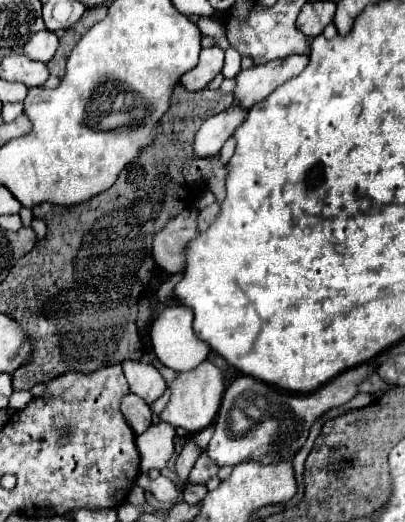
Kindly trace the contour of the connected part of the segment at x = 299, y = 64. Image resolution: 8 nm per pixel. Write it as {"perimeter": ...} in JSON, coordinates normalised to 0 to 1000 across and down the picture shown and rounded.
{"perimeter":[[[714,105],[709,113],[669,117],[649,128],[595,132],[580,148],[575,197],[595,201],[595,209],[615,209],[620,201],[649,193],[669,174],[679,174],[704,155],[733,148],[763,121],[763,109]]]}

